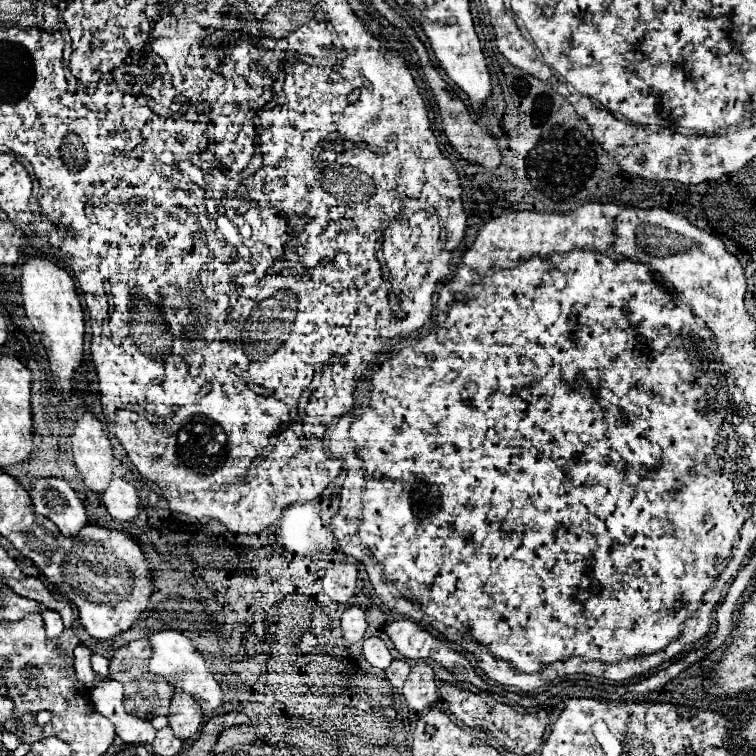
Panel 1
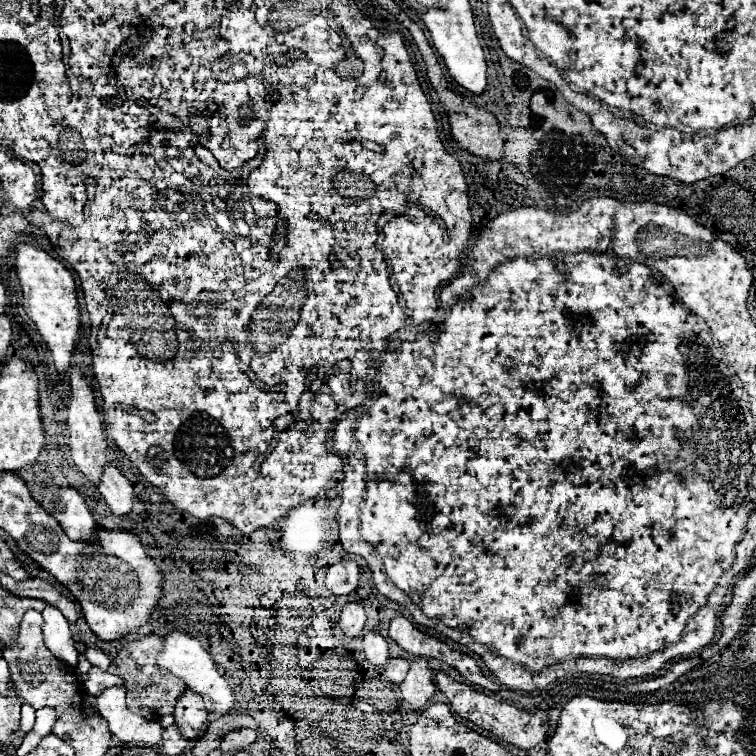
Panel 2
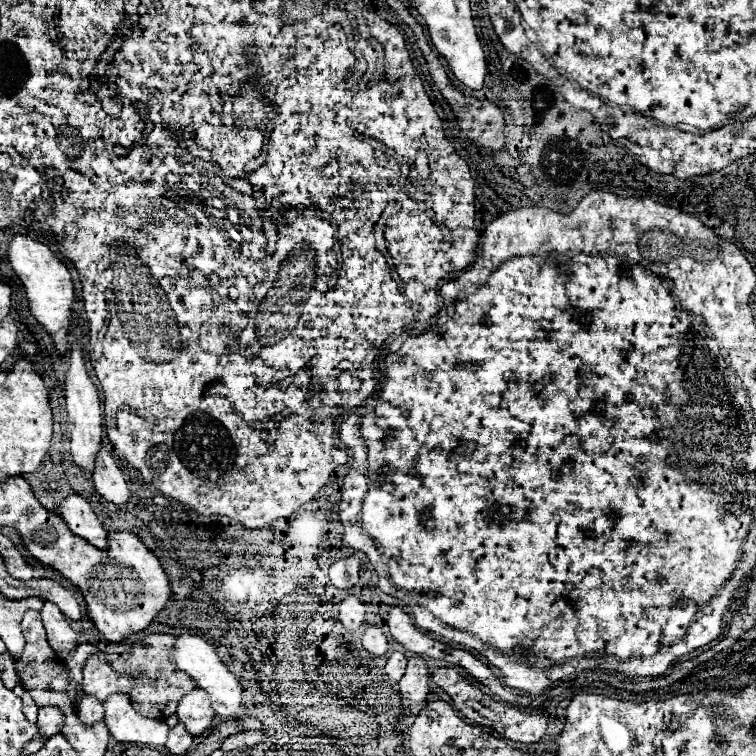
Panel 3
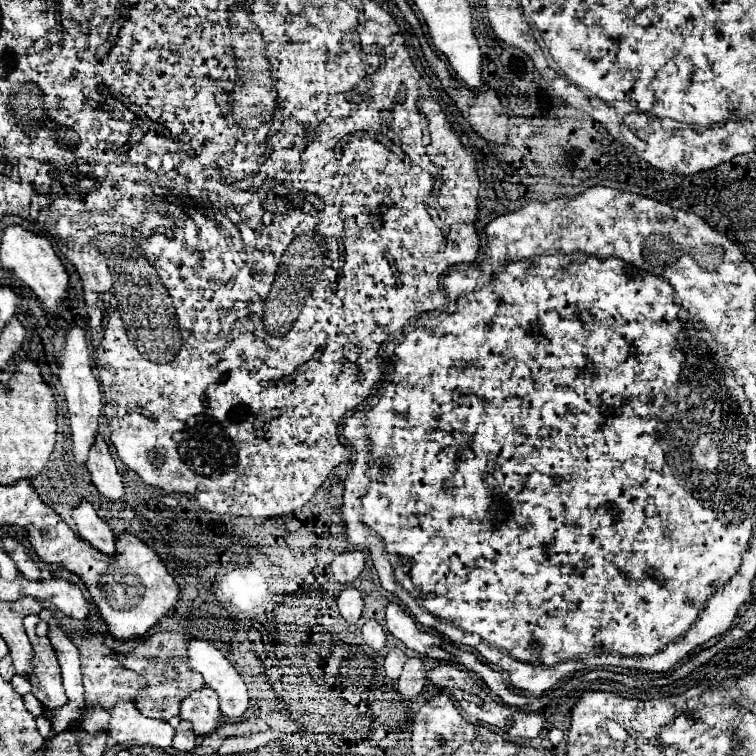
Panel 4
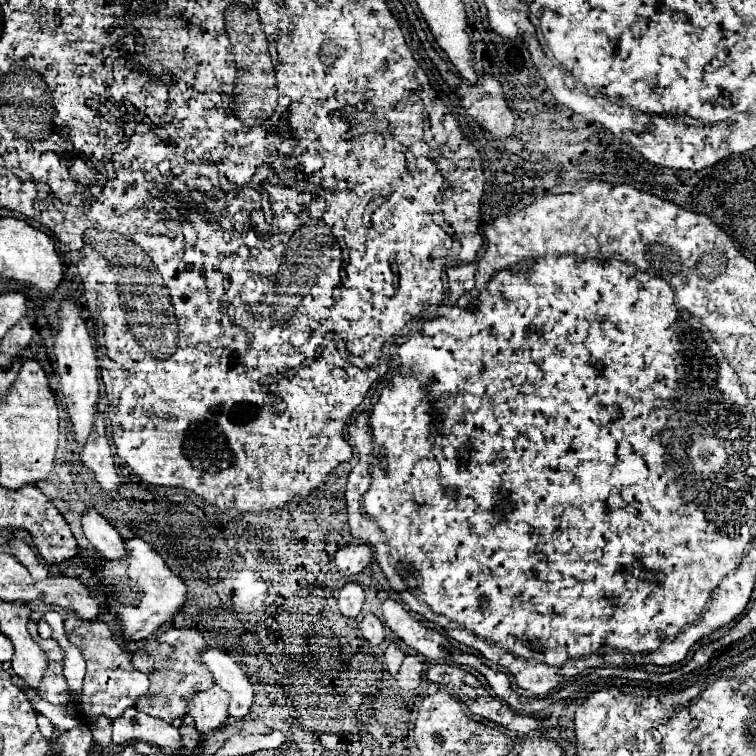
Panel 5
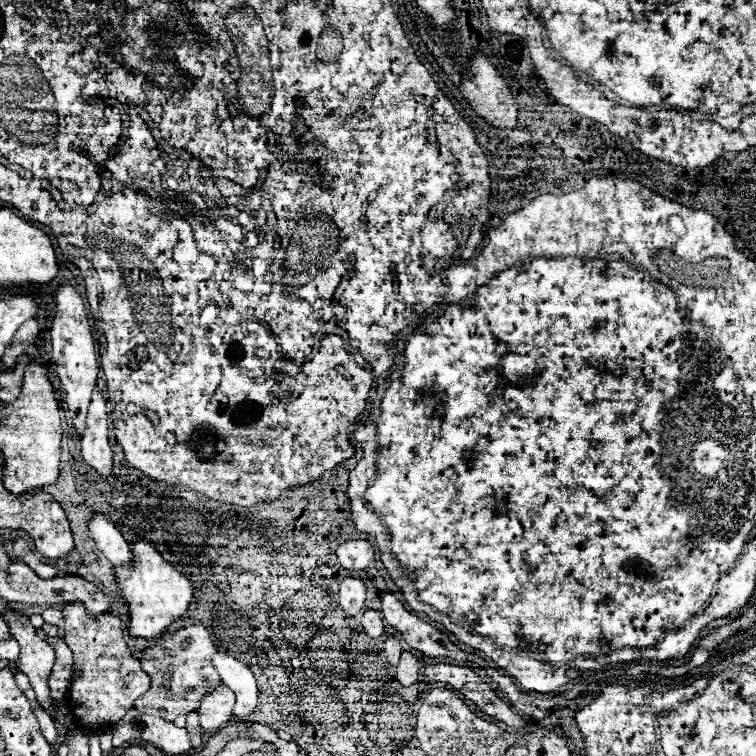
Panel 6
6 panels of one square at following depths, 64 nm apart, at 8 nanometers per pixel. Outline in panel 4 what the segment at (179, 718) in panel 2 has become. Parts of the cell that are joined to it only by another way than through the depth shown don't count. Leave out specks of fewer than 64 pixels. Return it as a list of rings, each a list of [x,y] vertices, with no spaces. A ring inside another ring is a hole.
[[[202,688],[202,690],[192,692],[180,708],[180,718],[190,720],[196,734],[214,732],[222,720],[220,698],[218,698],[216,690]]]

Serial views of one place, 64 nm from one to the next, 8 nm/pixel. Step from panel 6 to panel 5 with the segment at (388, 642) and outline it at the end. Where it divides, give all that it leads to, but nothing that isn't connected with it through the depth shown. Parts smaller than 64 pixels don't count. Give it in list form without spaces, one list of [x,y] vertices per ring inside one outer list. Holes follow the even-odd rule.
[[[392,642],[392,644],[388,644],[384,656],[386,656],[386,666],[388,666],[388,670],[390,670],[392,674],[396,674],[398,668],[400,668],[400,664],[402,664],[404,652],[400,650],[400,646],[398,646],[396,642]]]

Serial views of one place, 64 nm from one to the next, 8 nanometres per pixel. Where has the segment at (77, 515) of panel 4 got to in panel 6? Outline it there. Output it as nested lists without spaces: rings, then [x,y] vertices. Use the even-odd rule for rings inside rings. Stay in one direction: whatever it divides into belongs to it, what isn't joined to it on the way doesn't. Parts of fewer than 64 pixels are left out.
[[[94,516],[90,520],[90,534],[96,540],[98,548],[104,552],[104,556],[112,562],[112,566],[132,564],[130,544],[124,540],[120,530],[104,516]]]

